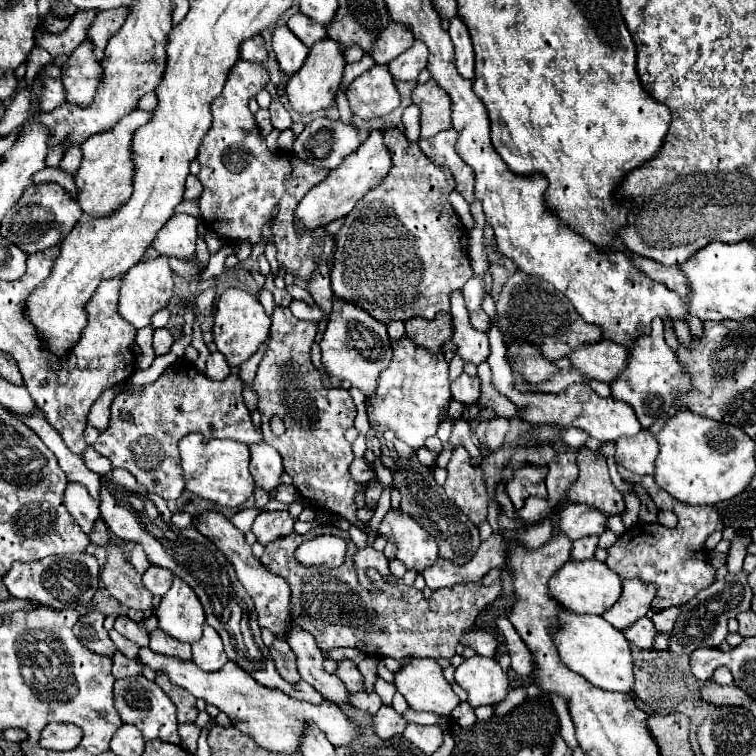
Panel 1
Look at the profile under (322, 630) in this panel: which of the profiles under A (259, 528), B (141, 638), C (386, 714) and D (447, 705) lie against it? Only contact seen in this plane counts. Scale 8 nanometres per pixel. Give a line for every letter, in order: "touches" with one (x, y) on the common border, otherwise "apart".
A: touches (278, 538)
B: apart
C: apart
D: touches (422, 657)

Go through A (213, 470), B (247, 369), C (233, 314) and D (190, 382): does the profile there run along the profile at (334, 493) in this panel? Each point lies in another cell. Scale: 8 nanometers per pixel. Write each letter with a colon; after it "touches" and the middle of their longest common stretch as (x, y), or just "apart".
A: apart
B: touches (259, 361)
C: touches (270, 325)
D: touches (262, 433)

